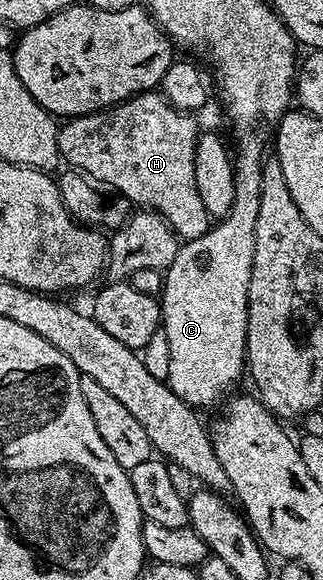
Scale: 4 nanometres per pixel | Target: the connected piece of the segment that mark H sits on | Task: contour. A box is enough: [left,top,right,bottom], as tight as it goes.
[59,93,213,239]

